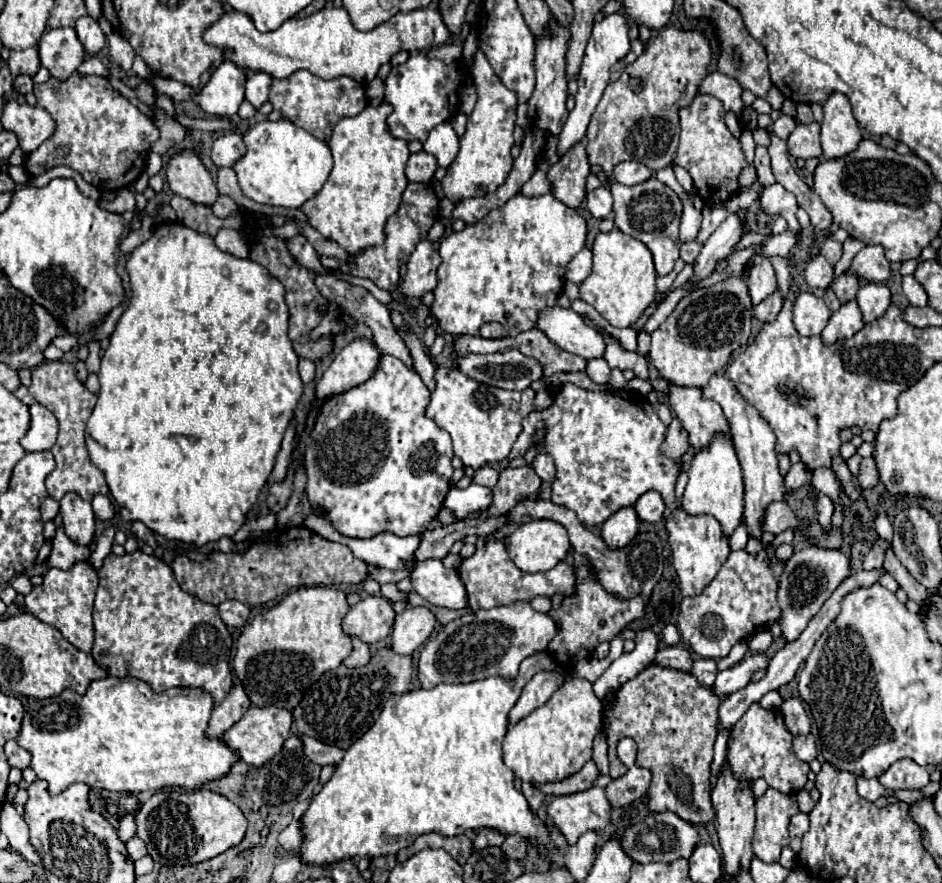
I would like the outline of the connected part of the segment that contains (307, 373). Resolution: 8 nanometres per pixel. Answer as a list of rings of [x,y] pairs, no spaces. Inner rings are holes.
[[[300,358],[298,368],[300,368],[302,382],[304,382],[304,384],[308,384],[308,382],[314,378],[314,362],[312,362],[312,360],[308,360],[308,358]]]

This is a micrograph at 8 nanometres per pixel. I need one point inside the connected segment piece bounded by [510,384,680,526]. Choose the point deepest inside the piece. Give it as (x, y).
(606, 445)

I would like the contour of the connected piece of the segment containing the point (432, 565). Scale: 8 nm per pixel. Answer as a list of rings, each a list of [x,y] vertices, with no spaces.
[[[440,560],[416,562],[410,580],[414,592],[418,592],[422,598],[436,606],[450,610],[462,610],[468,606],[466,588],[458,572],[444,568]]]

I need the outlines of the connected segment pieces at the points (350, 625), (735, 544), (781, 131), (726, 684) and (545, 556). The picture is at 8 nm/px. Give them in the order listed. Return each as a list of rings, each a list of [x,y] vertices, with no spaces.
[[[366,596],[342,620],[342,628],[348,636],[360,638],[364,644],[376,644],[386,638],[394,624],[392,604],[382,596]]]
[[[740,524],[740,528],[736,528],[736,532],[730,536],[730,550],[744,550],[746,542],[748,542],[748,532],[744,528],[744,524]]]
[[[782,114],[776,122],[774,122],[774,126],[772,126],[772,132],[776,134],[776,136],[780,136],[780,138],[788,138],[790,136],[790,132],[796,128],[796,118],[794,116],[788,116],[788,114]]]
[[[760,652],[760,654],[752,654],[752,656],[746,656],[744,660],[740,660],[736,666],[732,668],[726,668],[722,670],[718,676],[716,676],[716,682],[714,682],[714,692],[718,696],[730,696],[738,690],[742,690],[744,686],[750,684],[750,678],[758,672],[758,670],[766,670],[768,664],[770,664],[770,656]]]
[[[534,520],[512,532],[506,538],[506,548],[522,572],[544,572],[566,558],[570,542],[562,524]]]

